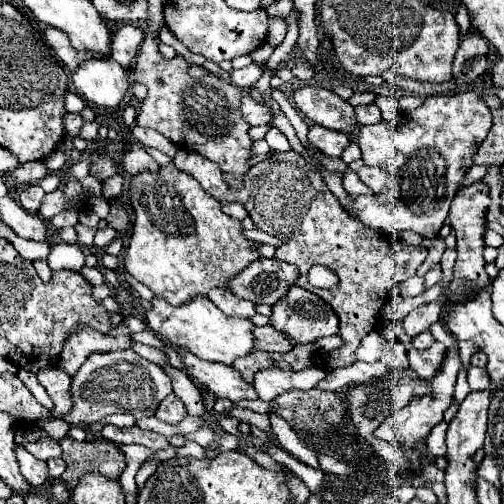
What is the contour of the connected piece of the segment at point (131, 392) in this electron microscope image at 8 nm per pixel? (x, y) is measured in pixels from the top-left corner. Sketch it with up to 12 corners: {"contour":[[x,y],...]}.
{"contour":[[127,352],[91,354],[71,382],[87,428],[109,414],[155,416],[171,378]]}

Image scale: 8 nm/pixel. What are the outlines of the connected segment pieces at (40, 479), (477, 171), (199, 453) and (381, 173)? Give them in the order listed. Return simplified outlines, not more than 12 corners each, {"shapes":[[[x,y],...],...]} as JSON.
{"shapes":[[[17,446],[17,462],[31,486],[47,480],[47,462]],[[487,165],[472,166],[460,185],[469,186],[487,173]],[[187,442],[177,450],[177,456],[205,458],[205,450],[197,442]],[[363,166],[357,176],[375,192],[389,188],[389,174]]]}

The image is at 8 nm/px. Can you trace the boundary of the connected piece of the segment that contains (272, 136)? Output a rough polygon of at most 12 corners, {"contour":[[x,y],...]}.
{"contour":[[277,128],[267,132],[265,140],[275,152],[291,150],[287,136]]}

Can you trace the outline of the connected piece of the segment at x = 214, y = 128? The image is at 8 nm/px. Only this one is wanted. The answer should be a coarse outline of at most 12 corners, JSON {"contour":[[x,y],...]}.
{"contour":[[147,28],[133,78],[139,126],[221,168],[241,190],[251,126],[241,88],[189,76]]}

